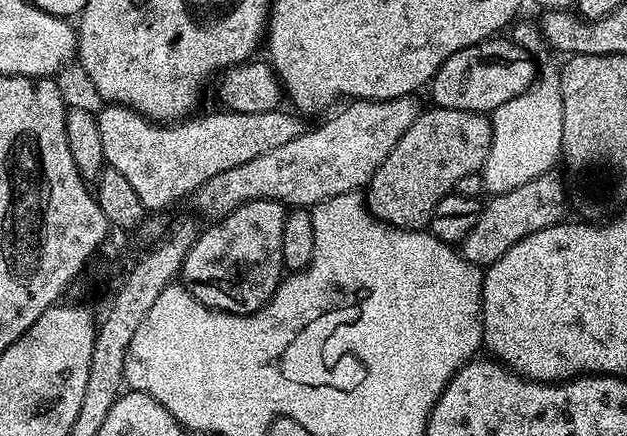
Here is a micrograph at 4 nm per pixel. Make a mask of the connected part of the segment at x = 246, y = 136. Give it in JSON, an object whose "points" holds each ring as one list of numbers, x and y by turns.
{"points":[[107,104,102,108,104,110,100,109,97,117,101,128,104,163,121,176,125,176,129,184,133,184,133,192,137,192,143,209,147,212,163,210,182,198,190,199,200,186,213,180,213,176,237,164,249,164,249,160,257,160,257,156,265,156,265,152,273,152,273,148,281,148,281,144,297,140,297,136,301,136,305,129,304,119,287,108,269,112,237,112,223,108,220,109,220,114,203,114,200,118,188,116,170,124,160,124,129,109,128,106]]}

